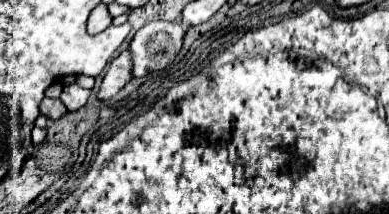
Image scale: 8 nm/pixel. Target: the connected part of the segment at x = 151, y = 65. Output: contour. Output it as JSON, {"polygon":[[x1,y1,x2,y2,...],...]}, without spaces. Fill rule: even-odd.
{"polygon":[[155,21,141,27,129,45,133,57,131,75,143,77,151,71,161,71,171,65,181,51,183,35,185,27,179,23]]}

